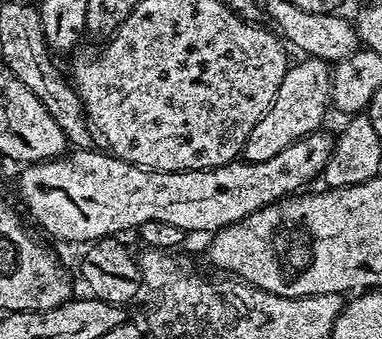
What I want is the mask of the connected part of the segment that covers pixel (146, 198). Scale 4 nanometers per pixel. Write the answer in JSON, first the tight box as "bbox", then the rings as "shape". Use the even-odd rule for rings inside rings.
{"bbox":[19,129,333,245],"shape":[[[320,129],[301,137],[301,141],[293,141],[293,145],[281,149],[281,153],[277,153],[277,157],[269,157],[269,161],[236,161],[200,171],[150,171],[118,159],[116,155],[103,149],[75,149],[57,159],[24,166],[19,175],[19,195],[32,217],[53,238],[64,239],[67,243],[87,245],[96,239],[118,236],[118,231],[134,232],[141,225],[145,225],[145,221],[166,221],[169,225],[177,225],[177,229],[185,233],[214,233],[222,227],[248,219],[271,203],[278,203],[280,199],[302,192],[306,188],[303,186],[310,179],[318,180],[329,161],[333,146],[333,139],[325,132],[326,130]]]}

